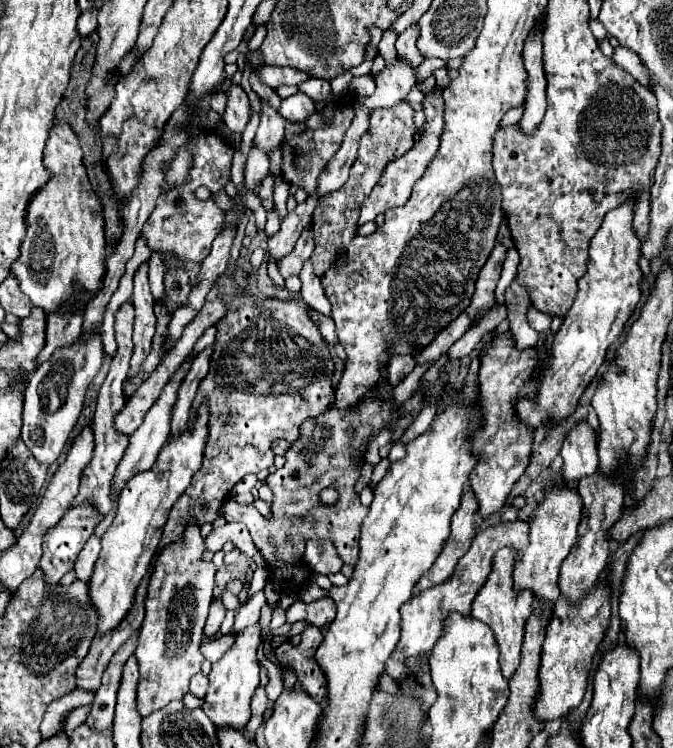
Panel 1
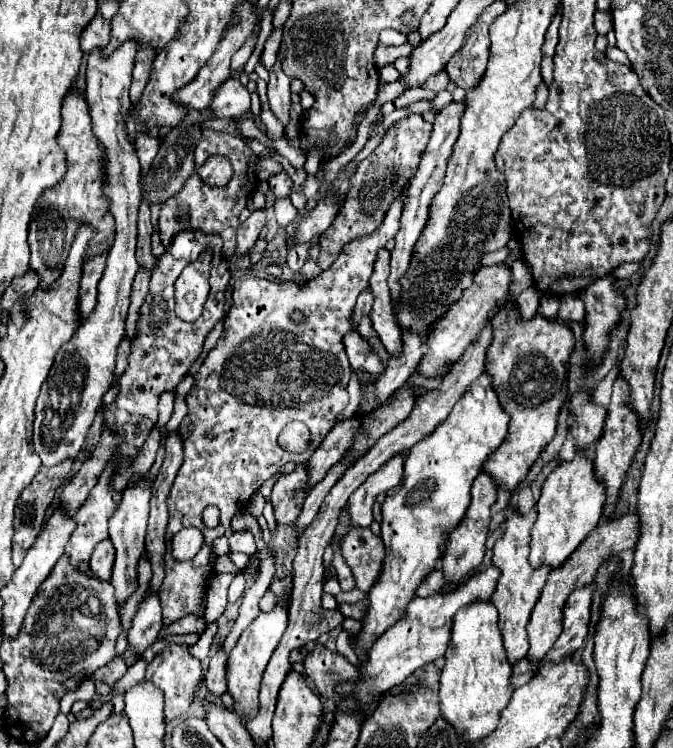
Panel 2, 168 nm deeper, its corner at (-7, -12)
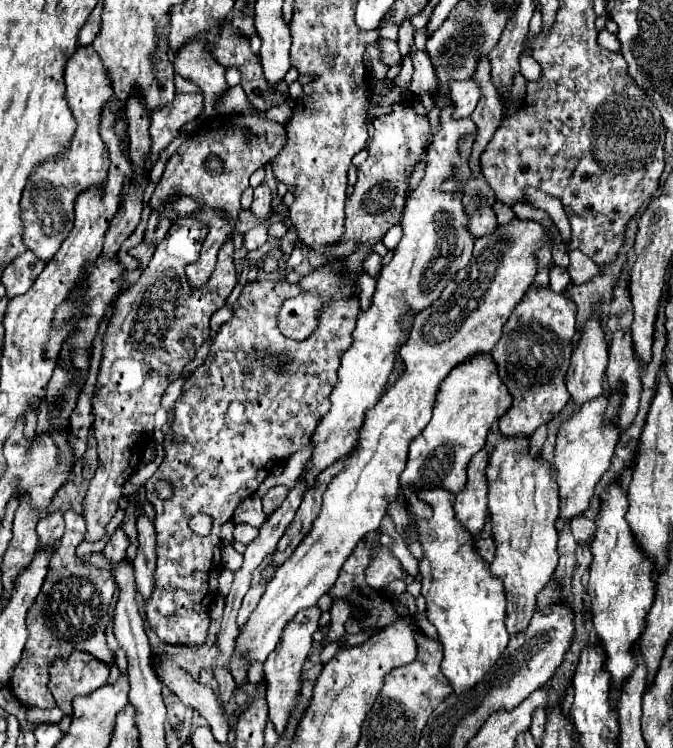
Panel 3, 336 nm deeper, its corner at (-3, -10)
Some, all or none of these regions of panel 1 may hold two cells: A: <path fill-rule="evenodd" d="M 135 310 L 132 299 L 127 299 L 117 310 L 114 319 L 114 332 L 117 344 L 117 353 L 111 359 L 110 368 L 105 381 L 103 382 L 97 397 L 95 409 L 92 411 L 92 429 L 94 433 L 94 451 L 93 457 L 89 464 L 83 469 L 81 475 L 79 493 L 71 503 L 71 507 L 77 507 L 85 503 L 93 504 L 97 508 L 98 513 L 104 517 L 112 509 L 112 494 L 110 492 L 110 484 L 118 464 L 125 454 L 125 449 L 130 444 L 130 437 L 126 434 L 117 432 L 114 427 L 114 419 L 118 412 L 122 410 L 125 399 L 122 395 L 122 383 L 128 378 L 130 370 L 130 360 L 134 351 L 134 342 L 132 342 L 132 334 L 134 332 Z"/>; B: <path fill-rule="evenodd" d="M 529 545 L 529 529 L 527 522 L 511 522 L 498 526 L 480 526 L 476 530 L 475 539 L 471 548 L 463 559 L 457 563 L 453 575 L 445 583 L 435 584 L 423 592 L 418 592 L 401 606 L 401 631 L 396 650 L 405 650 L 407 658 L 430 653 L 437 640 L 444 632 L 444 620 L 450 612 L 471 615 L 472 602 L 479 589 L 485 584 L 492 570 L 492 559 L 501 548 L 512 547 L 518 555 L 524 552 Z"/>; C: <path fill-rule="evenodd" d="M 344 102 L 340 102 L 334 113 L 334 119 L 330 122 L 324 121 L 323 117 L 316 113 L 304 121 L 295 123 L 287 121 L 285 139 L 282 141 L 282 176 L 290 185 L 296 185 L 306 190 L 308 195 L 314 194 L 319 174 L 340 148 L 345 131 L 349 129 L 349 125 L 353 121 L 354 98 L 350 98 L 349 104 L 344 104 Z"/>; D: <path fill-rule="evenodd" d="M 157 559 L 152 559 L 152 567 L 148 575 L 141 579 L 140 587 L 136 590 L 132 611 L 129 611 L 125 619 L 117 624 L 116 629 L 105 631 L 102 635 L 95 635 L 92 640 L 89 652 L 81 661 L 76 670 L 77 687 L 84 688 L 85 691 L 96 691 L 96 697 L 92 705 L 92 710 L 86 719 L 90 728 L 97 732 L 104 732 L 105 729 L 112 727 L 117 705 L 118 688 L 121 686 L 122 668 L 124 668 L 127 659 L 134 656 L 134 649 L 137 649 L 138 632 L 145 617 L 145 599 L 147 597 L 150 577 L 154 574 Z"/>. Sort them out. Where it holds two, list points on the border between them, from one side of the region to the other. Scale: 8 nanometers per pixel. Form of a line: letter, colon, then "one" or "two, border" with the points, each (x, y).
A: one
B: one
C: one
D: two, border (136, 634), (128, 639), (112, 655), (101, 674), (100, 684), (96, 691)

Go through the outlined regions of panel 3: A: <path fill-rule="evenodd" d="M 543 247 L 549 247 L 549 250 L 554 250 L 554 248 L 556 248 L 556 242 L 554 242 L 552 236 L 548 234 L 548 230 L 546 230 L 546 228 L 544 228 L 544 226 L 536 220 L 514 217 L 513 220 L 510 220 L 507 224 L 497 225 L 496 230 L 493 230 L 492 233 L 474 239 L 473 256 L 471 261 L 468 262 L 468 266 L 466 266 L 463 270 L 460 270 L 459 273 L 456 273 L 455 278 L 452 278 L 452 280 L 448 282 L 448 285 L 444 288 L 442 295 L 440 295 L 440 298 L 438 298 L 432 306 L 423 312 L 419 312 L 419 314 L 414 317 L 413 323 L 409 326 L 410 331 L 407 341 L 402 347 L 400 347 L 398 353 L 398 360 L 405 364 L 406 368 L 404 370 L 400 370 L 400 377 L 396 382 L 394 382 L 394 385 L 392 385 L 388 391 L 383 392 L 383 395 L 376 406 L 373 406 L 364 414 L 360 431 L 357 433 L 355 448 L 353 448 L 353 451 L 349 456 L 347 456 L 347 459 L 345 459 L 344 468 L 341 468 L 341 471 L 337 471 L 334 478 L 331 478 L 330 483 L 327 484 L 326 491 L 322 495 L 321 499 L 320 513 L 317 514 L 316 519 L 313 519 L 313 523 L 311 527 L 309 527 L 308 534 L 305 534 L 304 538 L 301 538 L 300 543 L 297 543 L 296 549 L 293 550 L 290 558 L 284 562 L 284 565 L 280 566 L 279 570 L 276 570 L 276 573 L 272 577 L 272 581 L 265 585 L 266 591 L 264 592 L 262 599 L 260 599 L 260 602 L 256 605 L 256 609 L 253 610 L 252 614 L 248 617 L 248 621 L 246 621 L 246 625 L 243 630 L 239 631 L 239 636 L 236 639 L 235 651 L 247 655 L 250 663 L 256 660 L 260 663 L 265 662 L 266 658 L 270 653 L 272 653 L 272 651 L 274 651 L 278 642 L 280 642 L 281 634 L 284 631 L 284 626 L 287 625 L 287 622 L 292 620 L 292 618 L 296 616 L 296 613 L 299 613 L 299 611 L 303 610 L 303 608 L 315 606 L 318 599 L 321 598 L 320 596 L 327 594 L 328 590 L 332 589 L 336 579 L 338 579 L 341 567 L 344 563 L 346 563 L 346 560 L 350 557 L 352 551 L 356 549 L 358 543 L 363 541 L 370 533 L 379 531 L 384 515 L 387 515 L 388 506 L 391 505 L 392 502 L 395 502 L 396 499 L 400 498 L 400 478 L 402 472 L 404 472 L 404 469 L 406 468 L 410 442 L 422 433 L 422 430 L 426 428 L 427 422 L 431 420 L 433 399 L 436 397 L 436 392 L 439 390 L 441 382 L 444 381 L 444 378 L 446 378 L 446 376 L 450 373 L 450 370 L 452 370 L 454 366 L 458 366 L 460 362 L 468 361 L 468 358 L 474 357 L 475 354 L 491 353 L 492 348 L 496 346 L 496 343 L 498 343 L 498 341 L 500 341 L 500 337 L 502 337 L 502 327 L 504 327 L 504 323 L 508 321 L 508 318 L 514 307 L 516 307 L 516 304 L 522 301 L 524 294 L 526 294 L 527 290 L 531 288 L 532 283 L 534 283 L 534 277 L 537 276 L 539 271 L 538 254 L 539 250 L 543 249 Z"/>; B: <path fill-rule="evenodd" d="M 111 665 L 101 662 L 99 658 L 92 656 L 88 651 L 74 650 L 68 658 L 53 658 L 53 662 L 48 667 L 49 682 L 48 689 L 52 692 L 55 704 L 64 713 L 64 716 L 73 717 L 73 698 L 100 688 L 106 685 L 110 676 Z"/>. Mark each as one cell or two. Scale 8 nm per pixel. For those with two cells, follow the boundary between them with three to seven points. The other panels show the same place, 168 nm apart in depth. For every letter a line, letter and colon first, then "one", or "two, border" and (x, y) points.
A: one
B: one

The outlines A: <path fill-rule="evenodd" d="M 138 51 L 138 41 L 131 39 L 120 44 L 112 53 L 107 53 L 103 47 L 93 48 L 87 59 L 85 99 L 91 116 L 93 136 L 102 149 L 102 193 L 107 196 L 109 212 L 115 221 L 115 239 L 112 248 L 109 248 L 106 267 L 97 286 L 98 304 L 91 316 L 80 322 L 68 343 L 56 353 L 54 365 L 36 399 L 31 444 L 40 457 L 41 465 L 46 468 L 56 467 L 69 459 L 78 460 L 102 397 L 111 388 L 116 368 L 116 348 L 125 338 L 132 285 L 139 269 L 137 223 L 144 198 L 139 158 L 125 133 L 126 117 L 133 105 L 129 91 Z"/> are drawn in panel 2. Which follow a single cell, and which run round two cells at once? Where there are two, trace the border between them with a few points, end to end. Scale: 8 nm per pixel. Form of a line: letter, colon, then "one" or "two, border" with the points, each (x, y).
A: one

